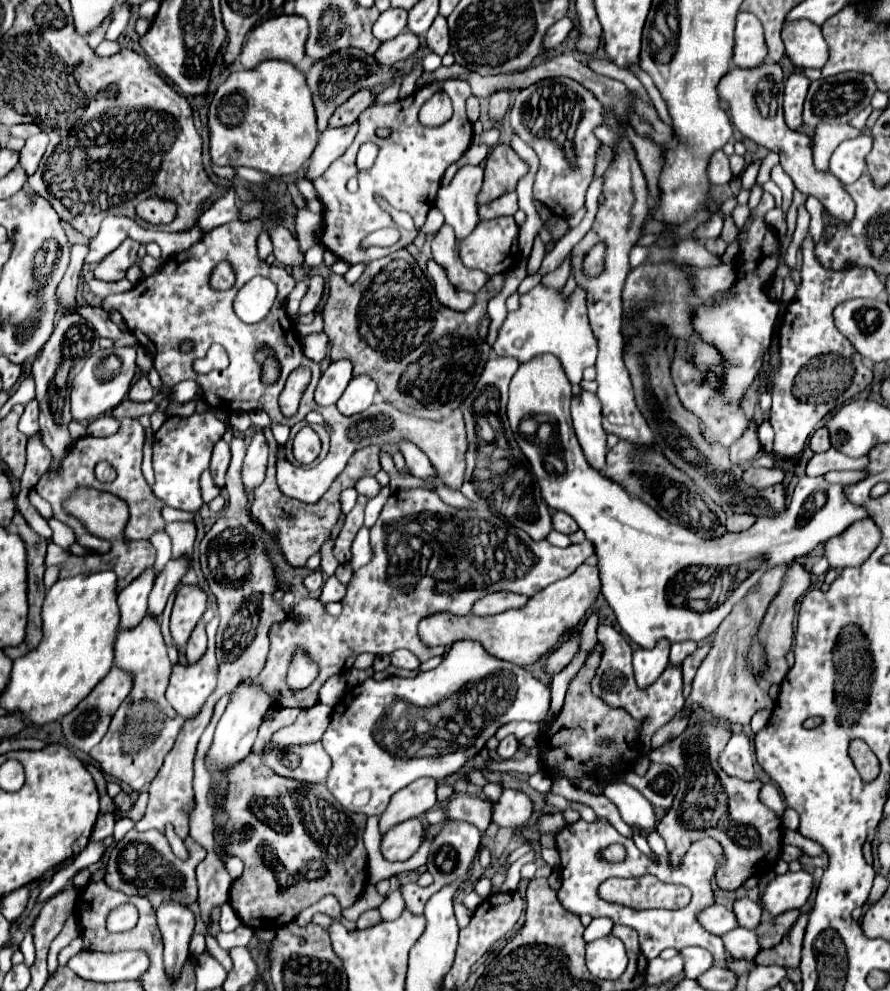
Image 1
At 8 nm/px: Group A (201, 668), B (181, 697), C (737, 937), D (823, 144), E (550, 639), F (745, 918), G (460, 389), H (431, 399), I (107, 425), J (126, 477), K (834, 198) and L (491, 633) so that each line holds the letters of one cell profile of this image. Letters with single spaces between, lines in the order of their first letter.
A B
C
D
E L
F
G H
I
J
K

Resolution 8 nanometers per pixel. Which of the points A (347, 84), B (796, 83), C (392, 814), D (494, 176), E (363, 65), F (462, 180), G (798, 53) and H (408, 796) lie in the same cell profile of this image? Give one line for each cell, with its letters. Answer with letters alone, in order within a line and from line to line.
A E
B
C H
D
F
G

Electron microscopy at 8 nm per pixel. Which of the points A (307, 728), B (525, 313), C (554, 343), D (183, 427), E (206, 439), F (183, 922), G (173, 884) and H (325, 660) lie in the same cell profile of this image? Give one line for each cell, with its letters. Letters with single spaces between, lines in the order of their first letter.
A
B C
D E
F
G
H

